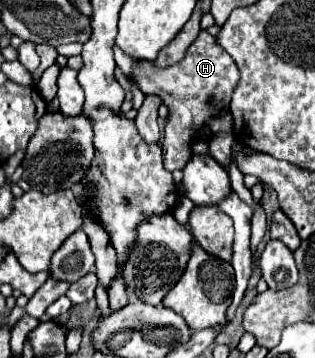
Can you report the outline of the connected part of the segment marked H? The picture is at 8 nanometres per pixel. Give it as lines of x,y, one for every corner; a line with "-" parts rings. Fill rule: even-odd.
205,30
187,48
185,58
179,64
169,68
159,68
153,62
131,58
119,46
113,46
113,52
121,72
127,78
131,78
143,94
161,96
165,106
169,108
165,142
163,142
163,154
165,154
163,158
165,158
165,168
169,172
181,170
187,164
187,158
191,158
191,142
197,126
205,126
205,122
213,118
221,108
229,106
233,86
237,84
239,78
239,70
233,58
229,58
229,54
225,54
225,50
221,50
221,46
215,44
215,38
-
209,100
215,100
215,104
209,104

